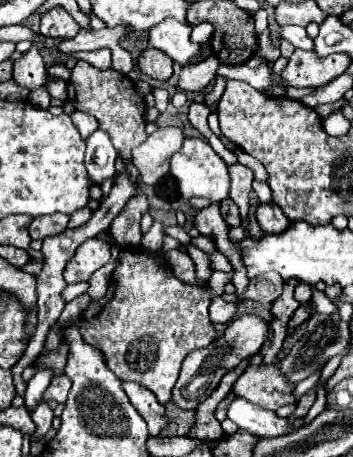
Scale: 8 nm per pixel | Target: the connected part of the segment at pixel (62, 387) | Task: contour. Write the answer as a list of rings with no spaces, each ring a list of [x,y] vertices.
[[[61,375],[61,377],[53,377],[45,395],[43,395],[43,401],[49,403],[49,401],[57,401],[57,403],[65,403],[67,401],[67,393],[71,389],[71,379],[67,375]]]

